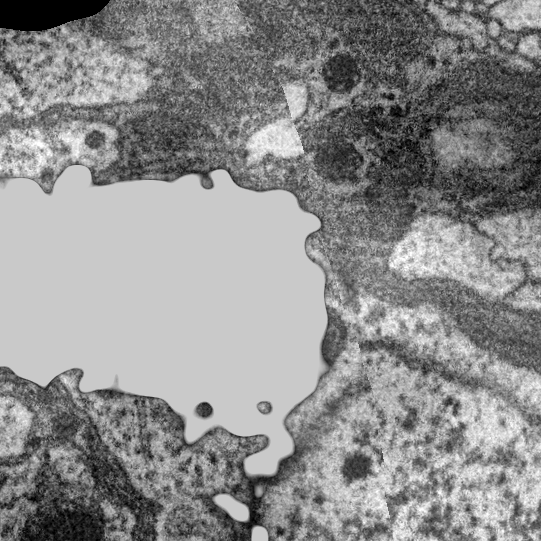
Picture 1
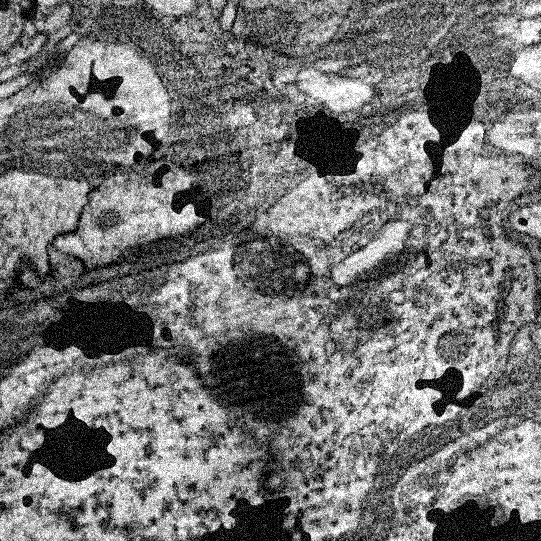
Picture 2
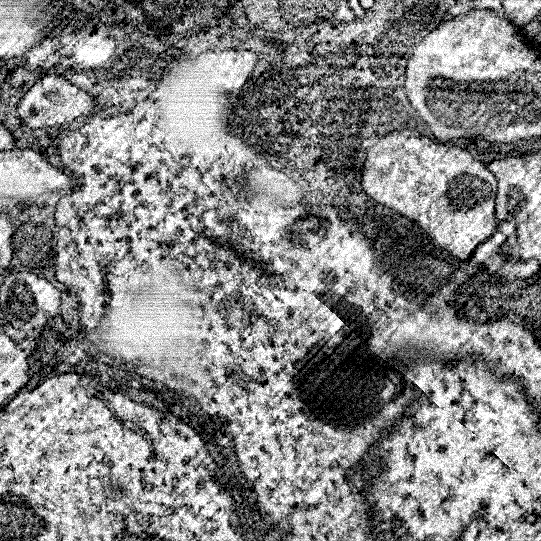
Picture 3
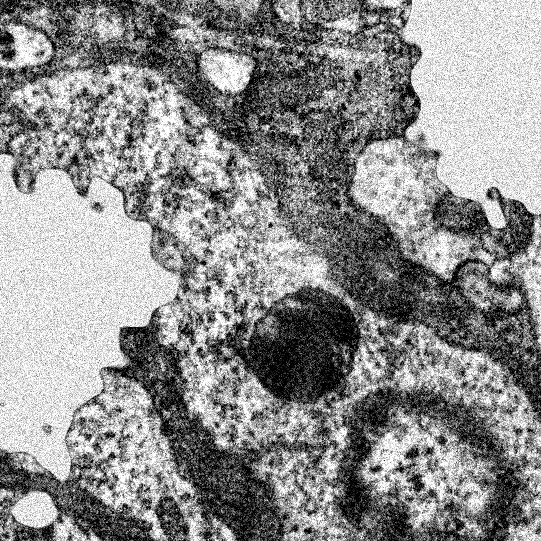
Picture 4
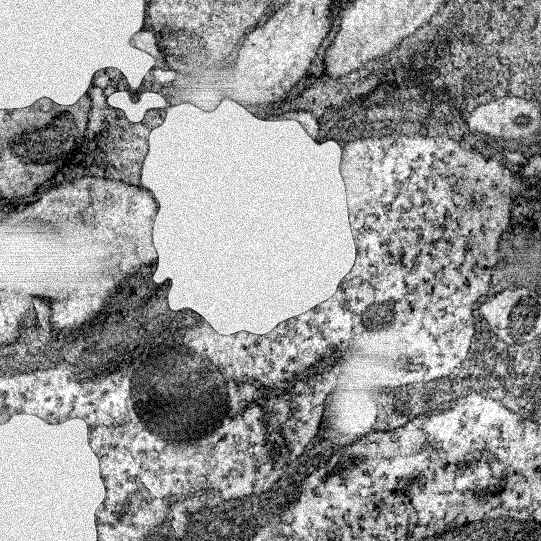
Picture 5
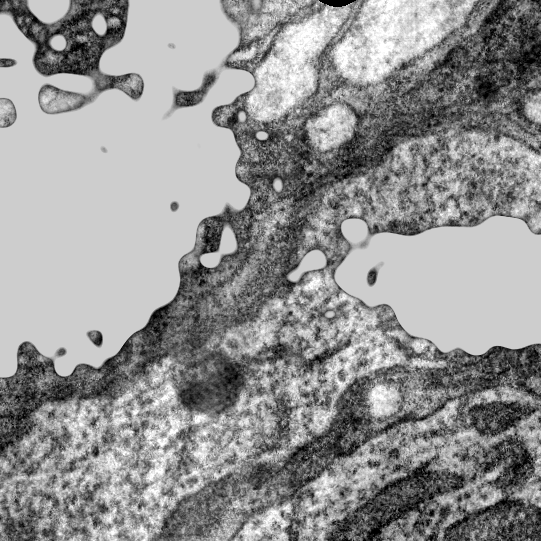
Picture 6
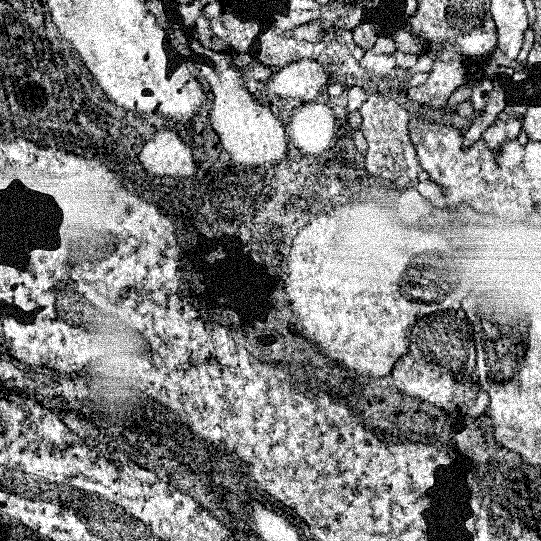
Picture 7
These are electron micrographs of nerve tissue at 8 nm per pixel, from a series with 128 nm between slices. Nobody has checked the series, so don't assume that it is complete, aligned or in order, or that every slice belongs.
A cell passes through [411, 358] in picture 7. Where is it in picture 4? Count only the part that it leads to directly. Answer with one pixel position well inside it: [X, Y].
[471, 281]

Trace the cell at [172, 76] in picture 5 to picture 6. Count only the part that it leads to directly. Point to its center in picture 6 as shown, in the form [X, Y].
[245, 54]

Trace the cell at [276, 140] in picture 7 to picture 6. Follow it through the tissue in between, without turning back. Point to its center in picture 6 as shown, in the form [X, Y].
[288, 75]

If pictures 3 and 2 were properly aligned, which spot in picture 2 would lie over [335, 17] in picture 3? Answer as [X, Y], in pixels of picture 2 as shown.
[241, 49]

